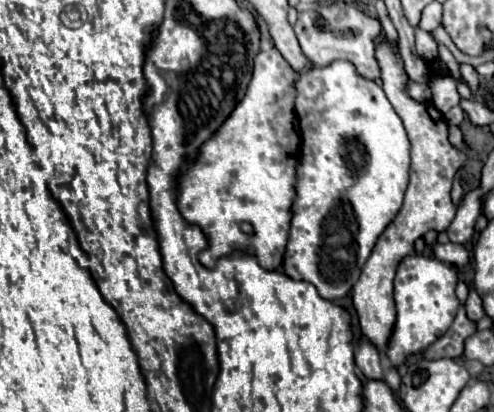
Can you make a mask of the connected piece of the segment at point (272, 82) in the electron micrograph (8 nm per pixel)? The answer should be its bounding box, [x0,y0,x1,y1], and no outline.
[177,48,301,270]

